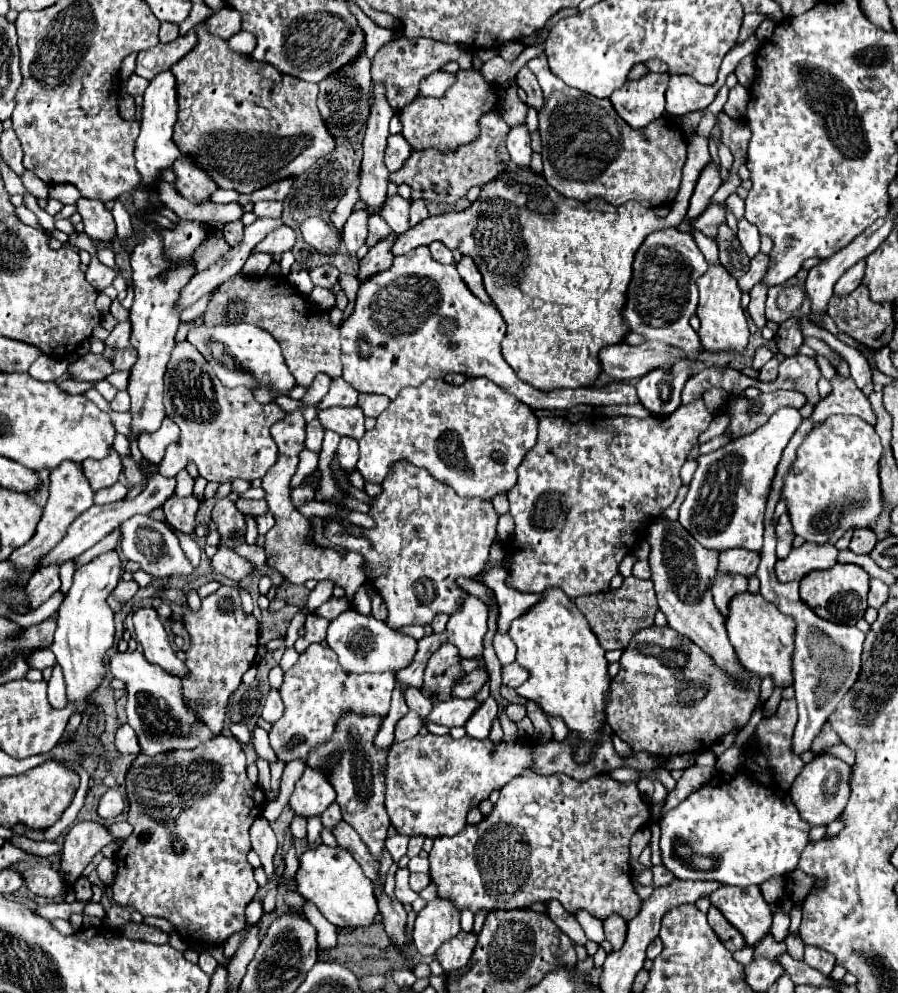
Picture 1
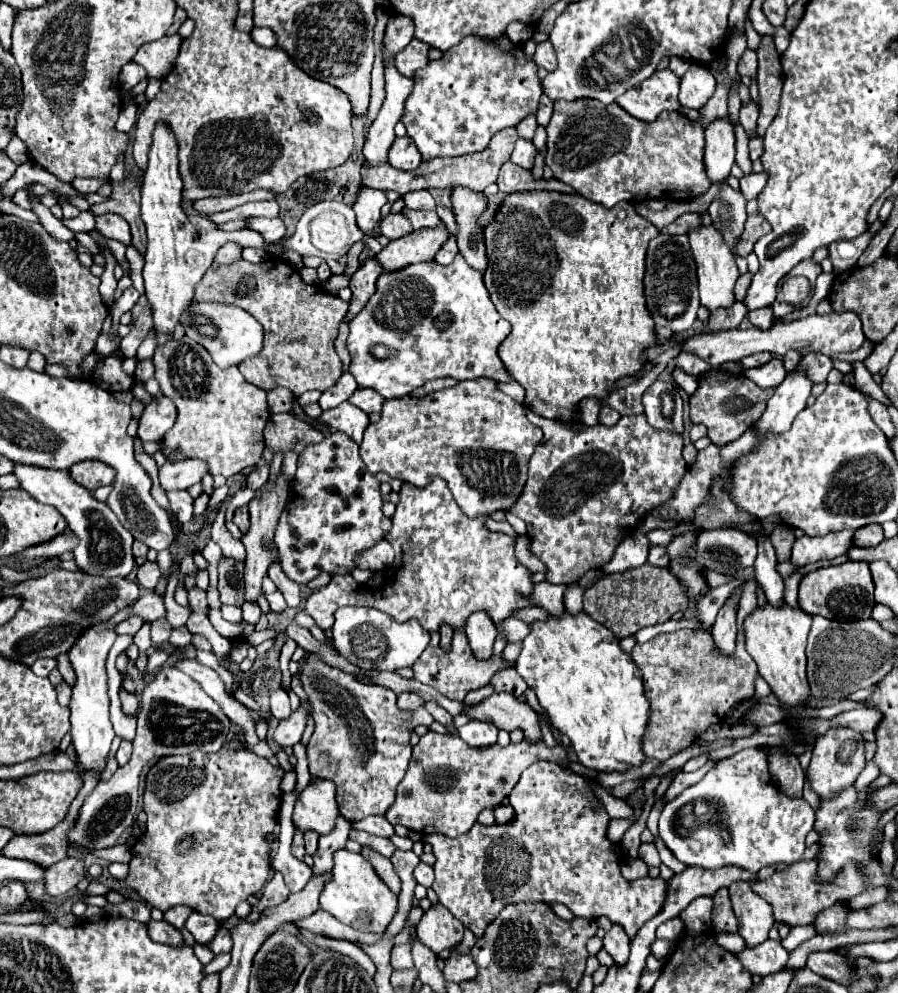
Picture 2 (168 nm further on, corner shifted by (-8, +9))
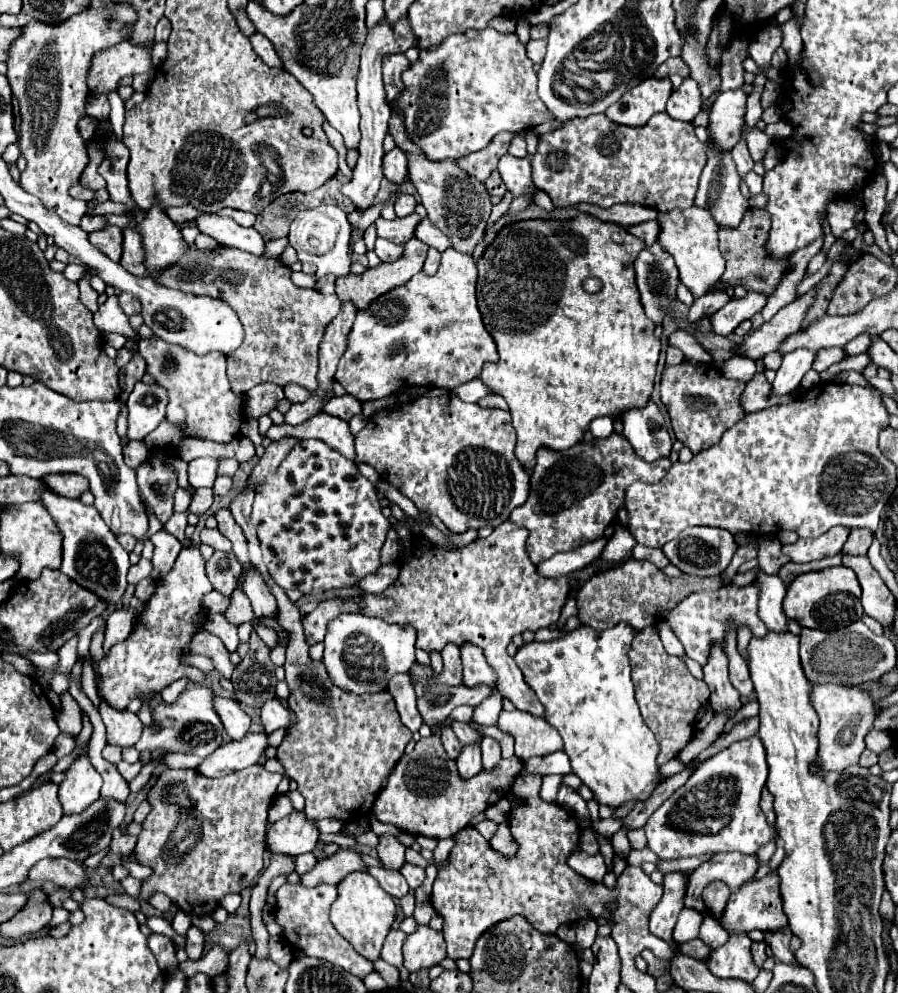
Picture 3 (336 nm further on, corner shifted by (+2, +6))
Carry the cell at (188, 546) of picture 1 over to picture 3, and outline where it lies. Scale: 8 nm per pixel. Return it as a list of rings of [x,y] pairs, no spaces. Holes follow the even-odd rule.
[[[215,551],[215,555],[207,561],[207,577],[213,589],[227,597],[233,593],[239,573],[243,573],[243,567],[239,565],[235,553]]]

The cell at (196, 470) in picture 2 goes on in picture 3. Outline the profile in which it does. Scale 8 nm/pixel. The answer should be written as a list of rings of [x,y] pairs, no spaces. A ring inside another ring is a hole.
[[[211,457],[205,459],[193,459],[189,463],[189,483],[197,487],[213,487],[213,481],[217,477],[217,463]]]

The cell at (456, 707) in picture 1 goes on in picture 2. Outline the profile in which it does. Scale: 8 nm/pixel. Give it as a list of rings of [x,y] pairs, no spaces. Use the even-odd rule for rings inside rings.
[[[491,694],[481,704],[465,708],[463,714],[473,720],[491,722],[499,730],[507,730],[507,732],[521,728],[527,742],[543,740],[537,712],[527,702],[519,702],[511,694]]]

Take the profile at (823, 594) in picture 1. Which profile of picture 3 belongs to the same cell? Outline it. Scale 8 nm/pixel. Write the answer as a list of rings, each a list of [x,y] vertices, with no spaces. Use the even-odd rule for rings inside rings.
[[[843,565],[829,567],[815,573],[803,573],[791,581],[783,601],[783,611],[789,619],[797,621],[801,627],[833,631],[851,625],[863,617],[861,607],[861,589],[855,573]]]

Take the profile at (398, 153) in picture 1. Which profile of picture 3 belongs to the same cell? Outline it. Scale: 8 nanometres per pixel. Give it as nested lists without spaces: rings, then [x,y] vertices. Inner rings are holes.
[[[395,147],[383,157],[383,173],[393,183],[403,183],[407,177],[407,155]]]

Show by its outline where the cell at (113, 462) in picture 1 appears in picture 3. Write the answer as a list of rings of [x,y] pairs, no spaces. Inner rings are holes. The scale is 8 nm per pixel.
[[[53,473],[53,475],[47,475],[45,483],[55,493],[71,497],[71,499],[77,499],[77,497],[81,497],[81,493],[89,491],[87,479],[79,477],[79,475],[73,475],[73,473]]]

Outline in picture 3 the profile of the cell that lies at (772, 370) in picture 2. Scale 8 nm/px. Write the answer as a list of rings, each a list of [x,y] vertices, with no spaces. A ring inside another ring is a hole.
[[[755,373],[755,377],[747,383],[743,395],[741,395],[741,407],[747,413],[761,411],[765,407],[775,404],[791,403],[796,399],[795,395],[788,395],[788,398],[775,397],[772,394],[772,385],[765,379],[763,373]]]

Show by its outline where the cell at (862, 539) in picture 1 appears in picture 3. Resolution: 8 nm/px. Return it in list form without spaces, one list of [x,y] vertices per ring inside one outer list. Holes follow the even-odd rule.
[[[853,529],[849,533],[847,543],[843,545],[843,553],[847,555],[865,555],[873,541],[873,533],[869,529]]]

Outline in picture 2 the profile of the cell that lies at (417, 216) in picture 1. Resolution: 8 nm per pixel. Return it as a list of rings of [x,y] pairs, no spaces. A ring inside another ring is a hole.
[[[427,190],[409,192],[409,194],[403,196],[403,202],[411,210],[435,210],[435,200]]]

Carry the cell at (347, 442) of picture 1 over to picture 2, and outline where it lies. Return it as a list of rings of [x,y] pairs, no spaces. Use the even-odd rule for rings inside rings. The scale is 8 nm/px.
[[[331,432],[323,438],[323,442],[305,446],[297,460],[297,474],[289,486],[287,504],[273,534],[283,572],[297,584],[307,584],[321,572],[327,572],[329,576],[351,574],[357,566],[357,556],[373,548],[391,530],[391,520],[381,508],[383,498],[379,492],[379,480],[365,470],[365,464],[359,458],[359,446],[355,442],[349,442],[345,434]]]

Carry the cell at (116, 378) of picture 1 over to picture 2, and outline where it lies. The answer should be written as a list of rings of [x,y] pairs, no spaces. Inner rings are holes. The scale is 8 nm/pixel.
[[[151,330],[145,340],[141,342],[139,350],[137,350],[137,360],[145,360],[145,358],[151,358],[153,352],[155,352],[155,346],[157,346],[157,338],[155,338],[155,330]]]

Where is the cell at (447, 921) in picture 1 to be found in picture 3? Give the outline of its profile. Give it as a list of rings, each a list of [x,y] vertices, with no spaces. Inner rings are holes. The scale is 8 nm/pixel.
[[[417,925],[415,933],[411,933],[403,945],[403,955],[409,973],[441,963],[447,957],[443,931],[435,931],[429,925]]]

